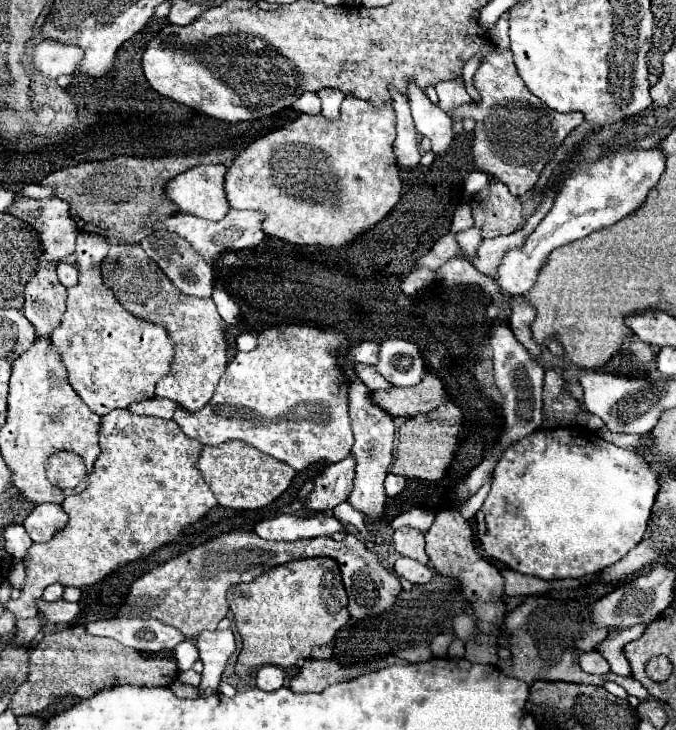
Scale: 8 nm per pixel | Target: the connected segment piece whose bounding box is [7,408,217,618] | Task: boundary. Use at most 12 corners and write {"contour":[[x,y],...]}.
{"contour":[[117,408],[69,524],[7,602],[37,614],[175,542],[217,506],[203,444]]}

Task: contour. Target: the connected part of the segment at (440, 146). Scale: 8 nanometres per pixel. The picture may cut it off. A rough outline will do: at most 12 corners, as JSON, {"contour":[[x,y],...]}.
{"contour":[[414,82],[407,88],[417,132],[445,154],[455,140],[453,120]]}

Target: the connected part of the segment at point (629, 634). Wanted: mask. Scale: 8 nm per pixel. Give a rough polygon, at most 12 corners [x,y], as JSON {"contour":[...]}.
{"contour":[[645,626],[609,632],[595,648],[611,664],[611,672],[631,674],[623,646]]}

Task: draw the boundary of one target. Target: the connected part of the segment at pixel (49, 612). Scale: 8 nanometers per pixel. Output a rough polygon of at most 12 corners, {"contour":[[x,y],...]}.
{"contour":[[37,600],[45,620],[71,622],[79,614],[77,602]]}

